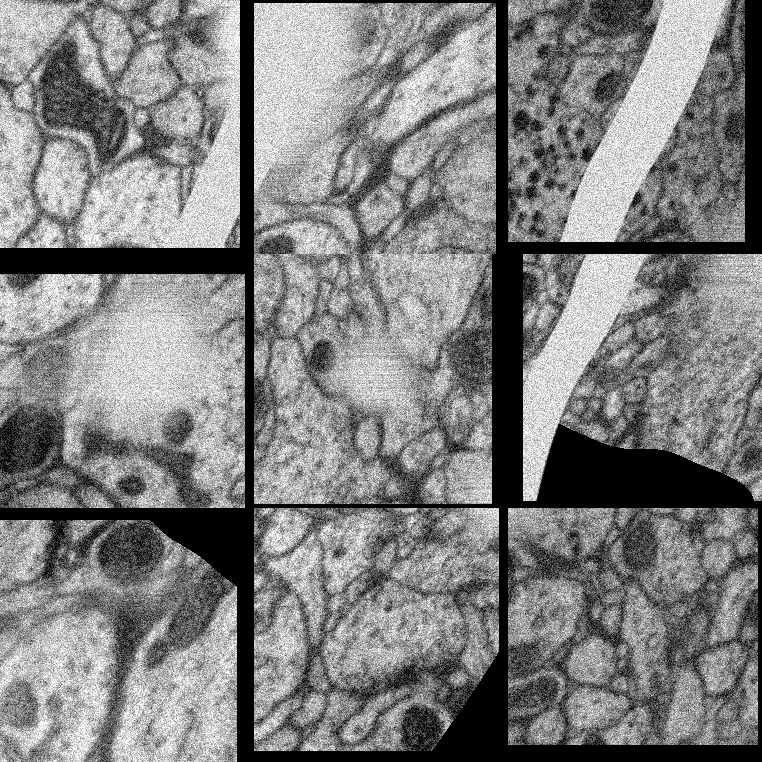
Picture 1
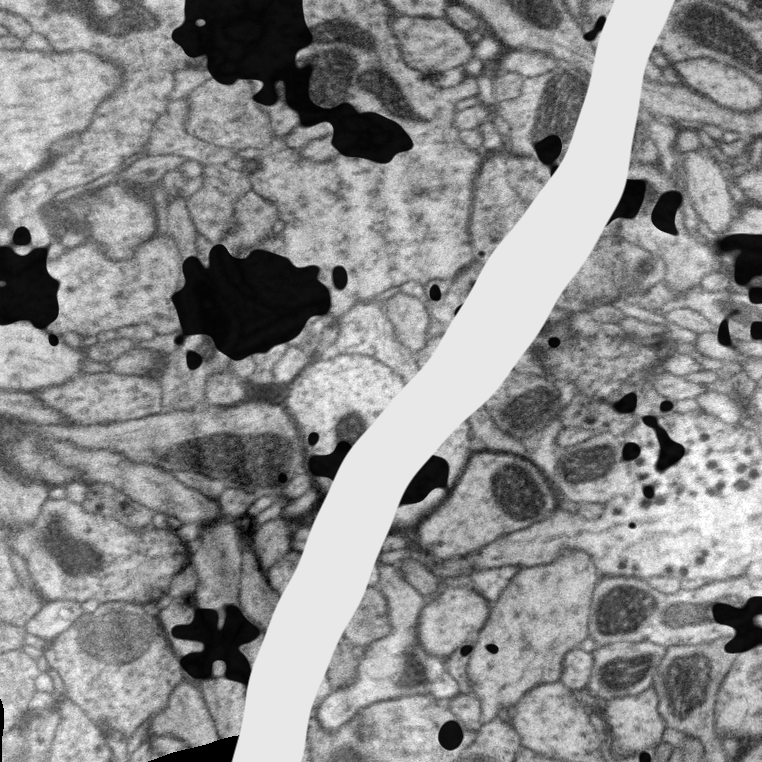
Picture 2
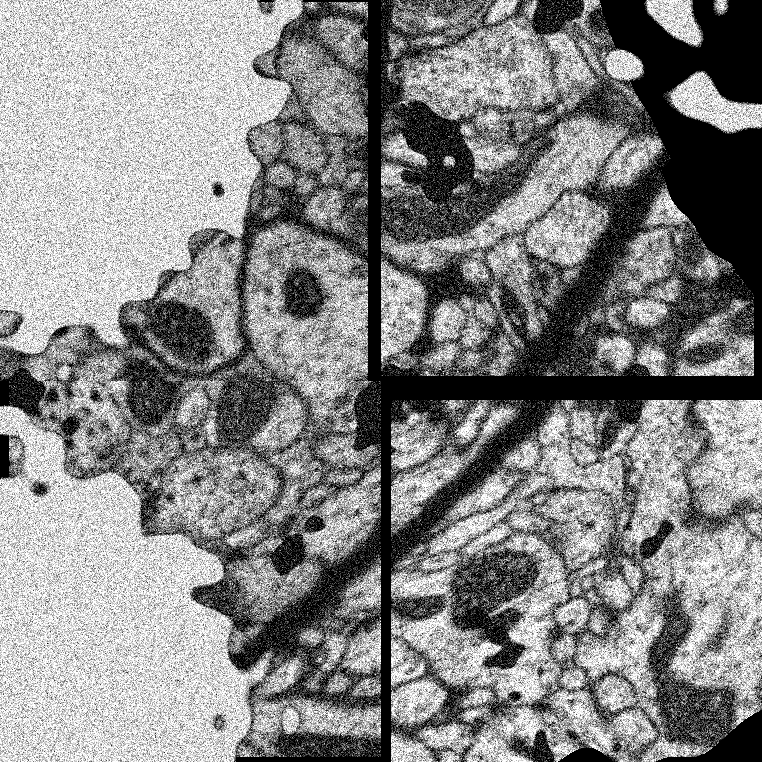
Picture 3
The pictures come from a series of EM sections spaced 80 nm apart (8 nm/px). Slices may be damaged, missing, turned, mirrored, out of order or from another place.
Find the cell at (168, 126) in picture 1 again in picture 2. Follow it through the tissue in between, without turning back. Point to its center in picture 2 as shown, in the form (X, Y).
(270, 543)

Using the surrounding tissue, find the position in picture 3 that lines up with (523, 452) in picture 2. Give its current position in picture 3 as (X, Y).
(202, 374)

